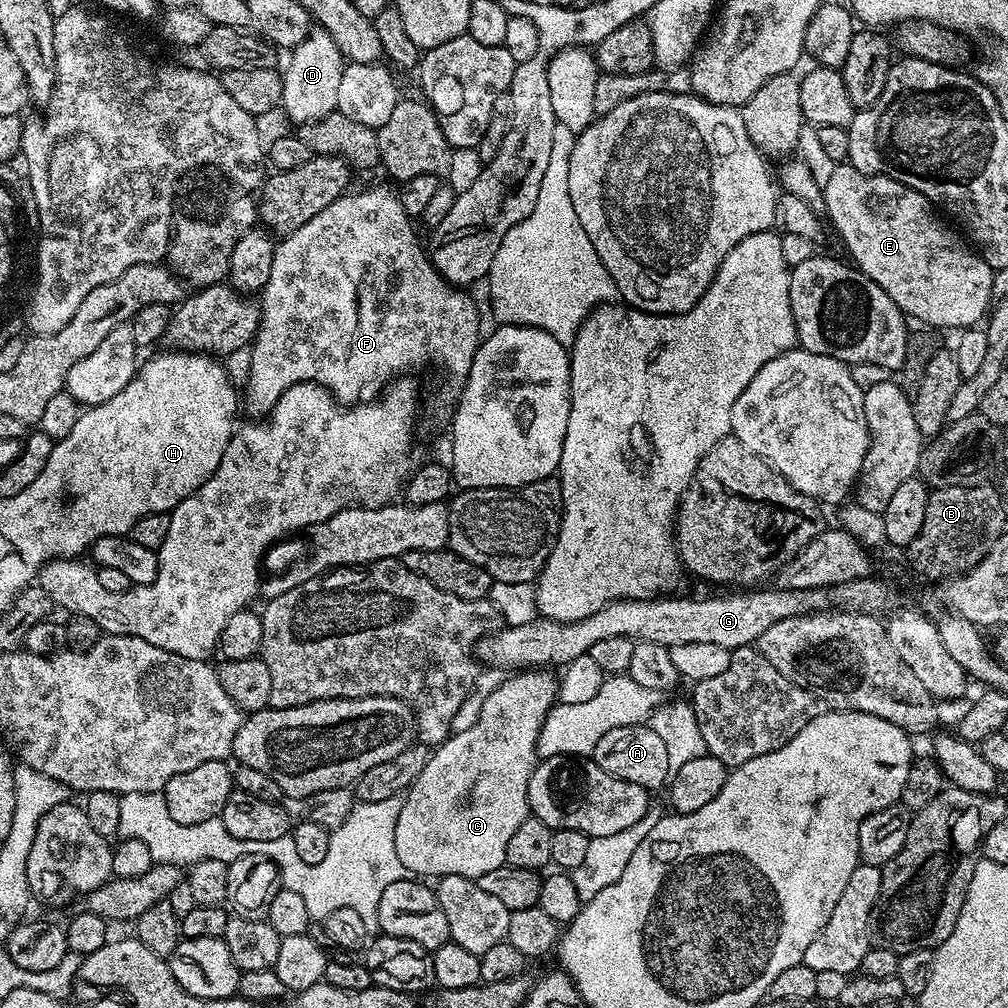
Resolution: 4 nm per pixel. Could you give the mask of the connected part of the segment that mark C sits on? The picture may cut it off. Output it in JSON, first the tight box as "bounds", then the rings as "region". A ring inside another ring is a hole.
{"bounds":[394,670,558,881],"region":[[[520,670],[515,674],[509,675],[497,688],[491,689],[491,691],[483,697],[481,702],[481,716],[474,726],[471,726],[470,730],[463,730],[461,733],[455,733],[449,736],[443,744],[439,745],[439,747],[429,755],[426,766],[422,770],[422,774],[418,774],[418,778],[415,782],[408,787],[407,792],[403,793],[401,813],[398,814],[397,825],[394,827],[394,847],[408,874],[411,874],[416,878],[428,878],[424,876],[432,876],[431,878],[461,876],[467,880],[476,881],[482,874],[487,874],[490,870],[498,870],[503,864],[508,862],[508,859],[506,858],[506,846],[510,843],[510,837],[516,833],[518,826],[522,826],[522,822],[526,822],[526,818],[530,815],[528,806],[528,787],[530,786],[532,771],[535,770],[538,763],[538,757],[536,755],[538,734],[542,730],[544,719],[548,717],[548,712],[558,700],[557,677],[552,677],[548,672],[551,671]]]}

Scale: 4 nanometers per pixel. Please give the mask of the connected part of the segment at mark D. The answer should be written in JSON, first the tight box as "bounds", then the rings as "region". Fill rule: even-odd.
{"bounds":[280,27,346,125],"region":[[[313,27],[306,39],[291,49],[289,56],[292,57],[288,65],[282,68],[284,85],[280,102],[282,112],[293,120],[293,125],[309,124],[336,111],[338,85],[342,82],[346,61],[338,46],[334,46],[330,34],[322,27]]]}

